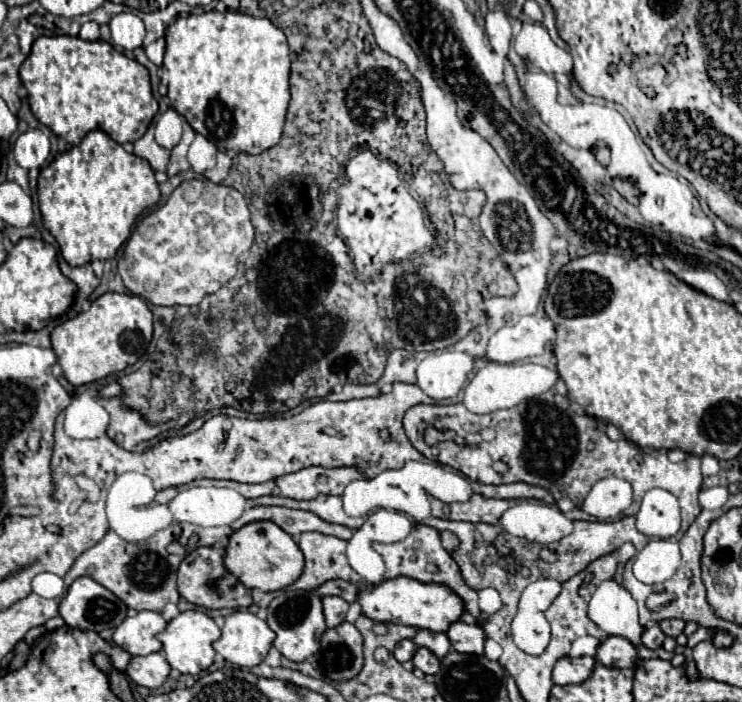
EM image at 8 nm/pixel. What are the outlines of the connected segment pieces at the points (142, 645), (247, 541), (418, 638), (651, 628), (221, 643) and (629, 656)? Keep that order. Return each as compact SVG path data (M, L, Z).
M141 610L135 616L127 616L113 632L113 644L127 650L133 656L147 656L161 650L157 634L167 626L159 612Z
M251 522L235 530L225 548L225 568L247 588L263 592L281 590L293 584L303 572L303 552L297 542L273 522Z
M423 628L417 630L413 642L417 646L425 646L427 650L433 650L433 654L437 654L437 658L443 658L451 648L451 642L449 642L447 634L431 632L431 630L423 630Z
M651 622L651 624L645 626L645 632L643 632L643 636L641 636L641 644L643 644L645 648L651 648L651 650L661 648L663 640L665 640L665 634L661 632L659 624Z
M235 610L225 616L221 638L213 644L213 648L227 662L241 668L251 668L265 660L273 640L275 632L265 620L249 610Z
M609 636L603 640L595 654L597 664L609 666L609 668L635 668L637 652L631 642L627 642L621 636Z

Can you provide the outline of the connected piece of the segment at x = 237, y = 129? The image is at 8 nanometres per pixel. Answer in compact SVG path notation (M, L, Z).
M211 10L211 12L203 12L203 14L189 14L189 16L175 18L173 24L169 24L165 30L165 40L167 40L167 50L165 50L165 60L161 66L161 82L167 84L167 88L169 88L169 94L167 94L169 106L175 108L197 134L209 138L209 142L213 142L219 148L219 152L233 150L233 152L245 152L245 154L261 154L261 152L273 148L281 140L285 112L287 112L289 98L291 98L291 92L289 92L291 58L289 58L287 38L277 26L273 26L267 18L255 18L255 16L241 14L241 12L215 12L215 10Z

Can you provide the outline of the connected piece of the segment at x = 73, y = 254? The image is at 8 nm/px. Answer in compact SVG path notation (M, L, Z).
M91 130L81 144L57 156L39 174L39 208L45 228L61 246L71 266L115 258L141 212L159 202L159 184L149 162L129 154L101 130Z

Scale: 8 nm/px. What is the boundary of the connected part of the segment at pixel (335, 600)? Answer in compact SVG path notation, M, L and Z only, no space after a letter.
M323 596L323 612L325 612L325 624L327 628L335 628L345 620L345 612L349 604L339 596Z

